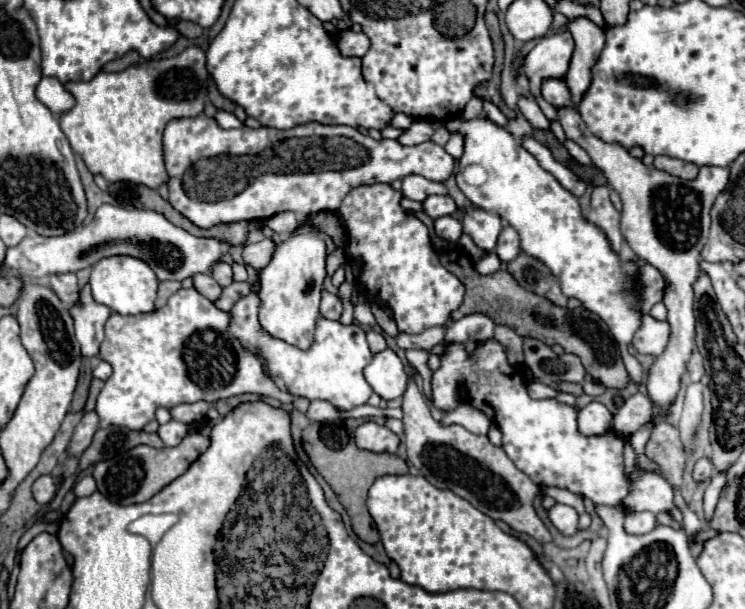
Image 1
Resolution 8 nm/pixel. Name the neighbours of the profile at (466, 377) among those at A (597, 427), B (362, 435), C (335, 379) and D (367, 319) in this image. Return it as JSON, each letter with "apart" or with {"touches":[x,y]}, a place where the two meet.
{"A":{"touches":[588,435]},"B":"apart","C":"apart","D":"apart"}

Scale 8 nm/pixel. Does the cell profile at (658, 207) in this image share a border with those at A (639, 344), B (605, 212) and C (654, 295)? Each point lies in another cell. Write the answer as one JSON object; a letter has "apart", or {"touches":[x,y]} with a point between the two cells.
{"A":{"touches":[667,340]},"B":{"touches":[620,230]},"C":{"touches":[661,273]}}

